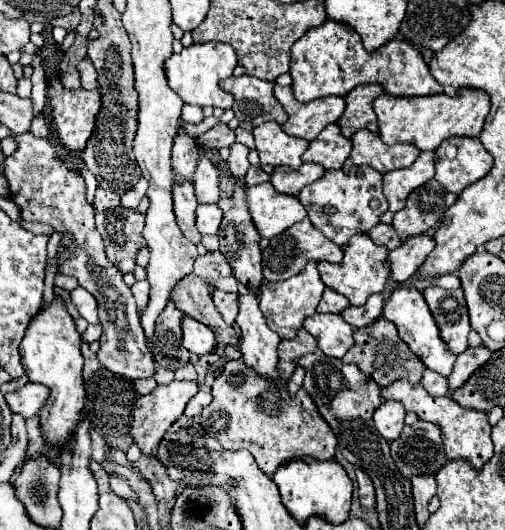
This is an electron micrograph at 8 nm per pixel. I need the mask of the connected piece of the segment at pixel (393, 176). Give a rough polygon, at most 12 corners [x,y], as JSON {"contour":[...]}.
{"contour":[[434,151],[384,175],[390,211],[434,177]]}

